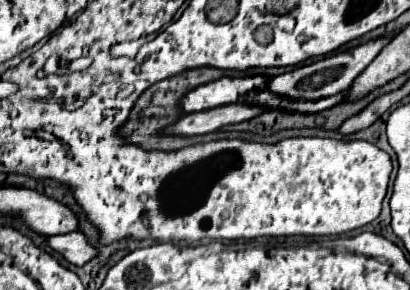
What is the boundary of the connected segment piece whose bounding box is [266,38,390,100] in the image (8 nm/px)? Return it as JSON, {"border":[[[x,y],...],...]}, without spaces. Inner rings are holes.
{"border":[[[378,38],[378,40],[370,40],[350,52],[342,52],[336,56],[328,56],[322,60],[316,60],[312,64],[306,66],[298,66],[292,72],[280,74],[276,78],[272,78],[266,88],[276,94],[276,96],[286,96],[290,100],[320,100],[320,98],[330,98],[334,94],[340,94],[344,90],[350,88],[352,80],[378,56],[378,52],[390,42],[390,38]]]}

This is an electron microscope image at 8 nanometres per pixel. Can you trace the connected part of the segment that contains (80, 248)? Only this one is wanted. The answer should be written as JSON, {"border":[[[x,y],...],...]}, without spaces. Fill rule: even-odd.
{"border":[[[82,232],[48,236],[48,244],[52,250],[62,254],[70,264],[76,264],[76,266],[84,266],[98,254],[96,246]]]}

